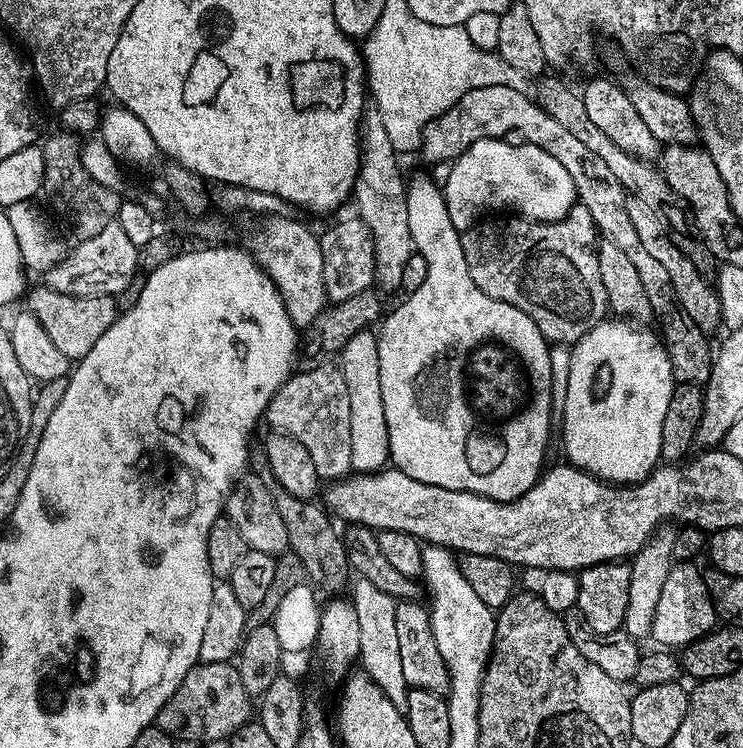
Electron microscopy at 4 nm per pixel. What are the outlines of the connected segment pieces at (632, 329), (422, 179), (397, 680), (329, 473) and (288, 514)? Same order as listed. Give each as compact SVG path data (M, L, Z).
M605 318L594 330L590 330L581 340L571 345L572 357L570 358L570 378L566 393L566 406L562 432L564 432L564 452L567 463L573 468L580 468L583 472L589 472L592 476L598 476L605 482L611 482L616 486L625 484L638 484L641 480L648 479L653 470L661 463L660 447L662 446L662 418L666 418L666 406L670 402L670 394L674 387L674 377L668 350L664 347L661 337L655 331L647 327L637 325L623 318Z
M416 176L407 181L406 187L408 189L408 197L406 198L406 214L410 214L410 234L412 235L412 242L415 251L421 252L426 258L426 282L422 286L418 286L418 290L407 293L406 298L396 309L393 310L392 315L385 315L382 320L382 327L378 330L378 366L380 367L380 377L382 378L382 402L386 406L386 430L392 435L390 438L390 450L388 455L391 463L395 467L400 468L406 474L410 474L410 478L414 478L418 482L426 482L427 484L440 484L446 490L458 490L459 492L473 492L479 496L485 496L491 500L516 500L520 496L526 494L526 490L530 490L536 485L537 480L542 475L542 469L545 467L544 455L548 452L548 439L554 433L554 427L551 424L551 376L550 376L550 354L549 341L544 339L544 335L538 330L538 326L534 326L534 322L526 314L522 314L522 310L518 310L518 306L510 306L510 302L502 302L498 298L490 298L490 294L482 294L482 290L478 290L478 286L474 286L474 278L470 278L470 270L466 270L466 258L462 254L462 242L460 241L460 231L454 226L454 222L450 222L450 210L446 210L448 197L428 176Z
M357 579L351 585L350 599L358 614L358 642L360 643L359 667L390 698L390 702L404 705L408 697L408 683L402 675L402 654L398 647L398 633L394 623L394 614L398 601L390 594L378 590L370 582Z
M339 367L308 368L305 372L299 372L289 376L287 382L272 395L266 413L266 424L268 420L272 430L293 436L298 442L302 442L314 461L314 470L320 475L321 481L335 482L353 471L350 458L350 390L346 390L346 378Z
M277 491L275 497L278 514L282 514L282 522L286 522L289 549L301 559L307 579L313 585L332 592L328 594L339 593L336 591L344 583L349 583L350 565L341 529L332 525L333 517L323 507L311 508L311 503L294 498L289 492Z

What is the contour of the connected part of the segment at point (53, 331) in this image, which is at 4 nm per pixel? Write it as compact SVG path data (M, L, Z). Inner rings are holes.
M41 286L27 293L26 301L27 311L36 317L37 322L50 334L54 346L66 354L70 362L78 362L110 330L110 326L117 318L118 309L116 301L110 296L71 296L55 292L54 289L47 286Z

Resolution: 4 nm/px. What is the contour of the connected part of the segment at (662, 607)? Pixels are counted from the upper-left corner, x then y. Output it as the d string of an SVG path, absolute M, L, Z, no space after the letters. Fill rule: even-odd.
M692 562L673 563L666 583L662 586L662 594L658 598L658 610L654 610L651 639L656 639L660 643L657 645L668 650L692 644L712 631L718 620L712 599L704 585L701 569L696 569L694 565Z

